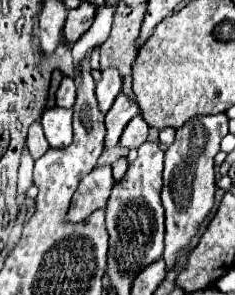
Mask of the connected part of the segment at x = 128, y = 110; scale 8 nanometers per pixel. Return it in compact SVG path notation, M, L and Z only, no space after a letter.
M123 93L115 99L115 103L105 115L105 129L107 129L105 149L115 147L119 143L119 133L123 133L123 125L127 125L127 121L131 121L131 117L135 117L137 113L139 113L137 103L125 97Z

